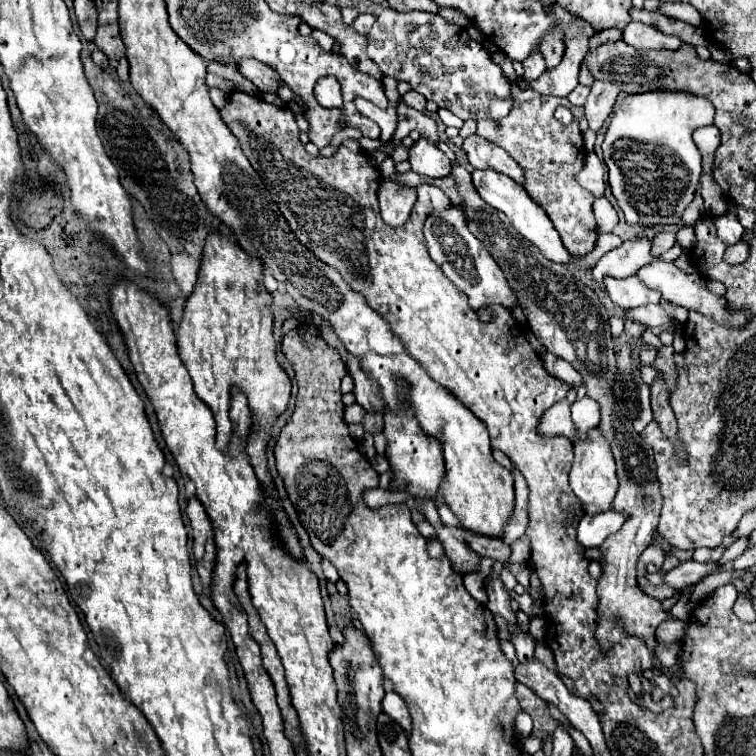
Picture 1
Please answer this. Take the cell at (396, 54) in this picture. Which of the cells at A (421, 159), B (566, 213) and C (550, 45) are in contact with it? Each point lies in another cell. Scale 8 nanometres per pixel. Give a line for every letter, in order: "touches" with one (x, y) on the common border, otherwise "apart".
A: apart
B: touches (508, 111)
C: apart

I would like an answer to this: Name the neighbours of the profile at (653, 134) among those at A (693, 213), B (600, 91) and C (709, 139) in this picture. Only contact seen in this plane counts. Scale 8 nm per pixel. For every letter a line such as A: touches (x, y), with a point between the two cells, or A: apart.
A: touches (687, 206)
B: touches (613, 110)
C: touches (696, 145)

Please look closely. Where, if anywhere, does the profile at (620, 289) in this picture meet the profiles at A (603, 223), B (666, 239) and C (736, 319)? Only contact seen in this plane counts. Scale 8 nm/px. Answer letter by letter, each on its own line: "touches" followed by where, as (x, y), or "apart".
A: apart
B: apart
C: touches (648, 286)

